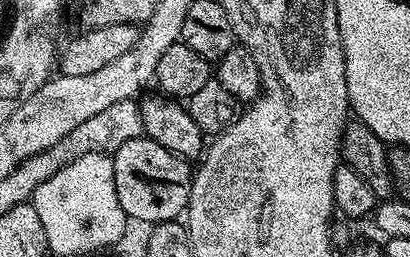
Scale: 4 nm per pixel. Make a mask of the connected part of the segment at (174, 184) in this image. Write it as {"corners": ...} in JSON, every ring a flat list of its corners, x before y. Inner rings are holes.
{"corners":[[144,136,127,140,123,148,112,154,115,172,115,192,126,219,144,224,171,222,186,213,189,193,193,187,194,171,186,159,172,154,163,144],[190,166,190,170,189,170]]}

